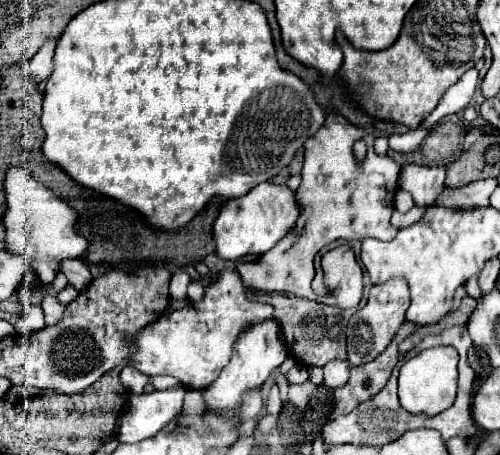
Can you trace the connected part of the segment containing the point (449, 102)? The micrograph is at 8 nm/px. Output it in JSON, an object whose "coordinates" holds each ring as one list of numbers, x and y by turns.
{"coordinates":[[472,67,454,85,448,87,448,91,444,93,440,105,436,107,436,111,428,119,428,127,436,125,444,115,460,113,462,109,466,109,470,99,472,99,472,93,476,89,476,83,478,83,478,71,476,71,476,67]]}

